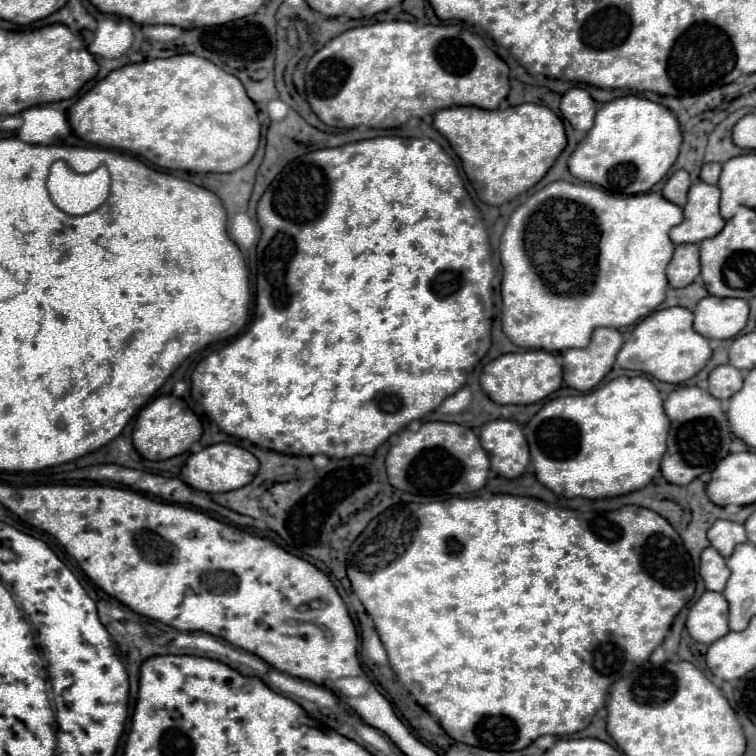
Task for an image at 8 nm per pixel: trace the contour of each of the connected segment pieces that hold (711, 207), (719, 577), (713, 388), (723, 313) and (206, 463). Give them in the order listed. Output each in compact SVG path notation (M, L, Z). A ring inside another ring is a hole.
M704 181L694 183L688 191L688 203L684 207L684 221L670 231L674 245L702 243L714 237L724 227L724 219L718 213L720 189Z
M706 547L702 551L702 563L700 563L700 577L704 579L704 585L708 591L724 591L724 585L730 577L730 569L726 567L726 559L716 553L716 549Z
M718 365L710 375L708 375L708 391L716 399L730 399L736 391L740 391L740 385L744 381L744 373L732 365Z
M704 297L694 309L694 329L706 339L730 339L746 327L748 303L744 299Z
M216 443L216 445L204 447L200 453L190 455L186 465L182 467L180 479L186 485L206 493L224 493L224 491L234 491L248 485L256 477L256 473L258 473L258 459L248 449L232 443Z

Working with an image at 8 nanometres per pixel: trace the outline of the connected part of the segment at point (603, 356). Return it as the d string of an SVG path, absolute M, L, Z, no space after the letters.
M598 327L592 333L588 347L564 351L562 355L564 383L578 391L594 389L612 369L620 345L622 335L618 329Z

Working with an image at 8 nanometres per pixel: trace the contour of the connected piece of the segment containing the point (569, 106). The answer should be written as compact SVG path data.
M572 87L562 95L560 113L568 119L568 123L578 131L588 131L592 127L592 117L596 115L596 103L588 95L586 89Z

